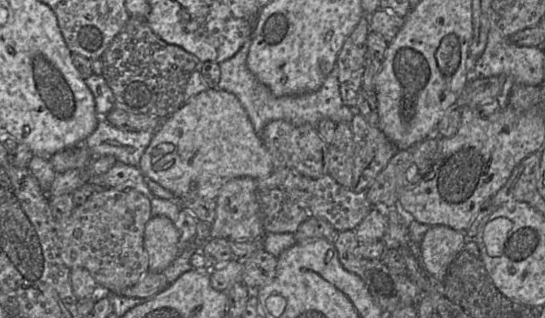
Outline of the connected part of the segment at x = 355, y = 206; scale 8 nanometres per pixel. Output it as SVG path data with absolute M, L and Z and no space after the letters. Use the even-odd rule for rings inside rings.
M291 168L276 169L274 172L257 181L257 197L260 205L262 224L266 233L292 233L309 218L321 218L330 223L337 232L355 230L361 221L374 207L367 200L366 192L354 192L351 188L338 184L329 174L319 179L312 179Z

